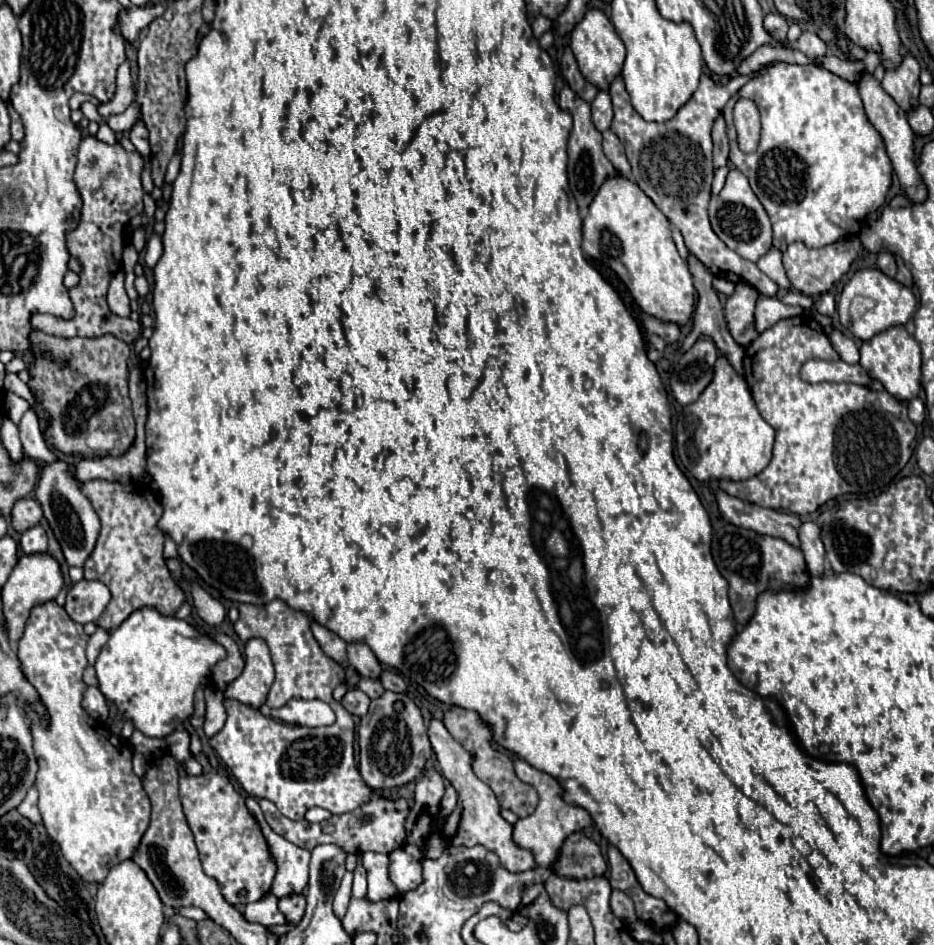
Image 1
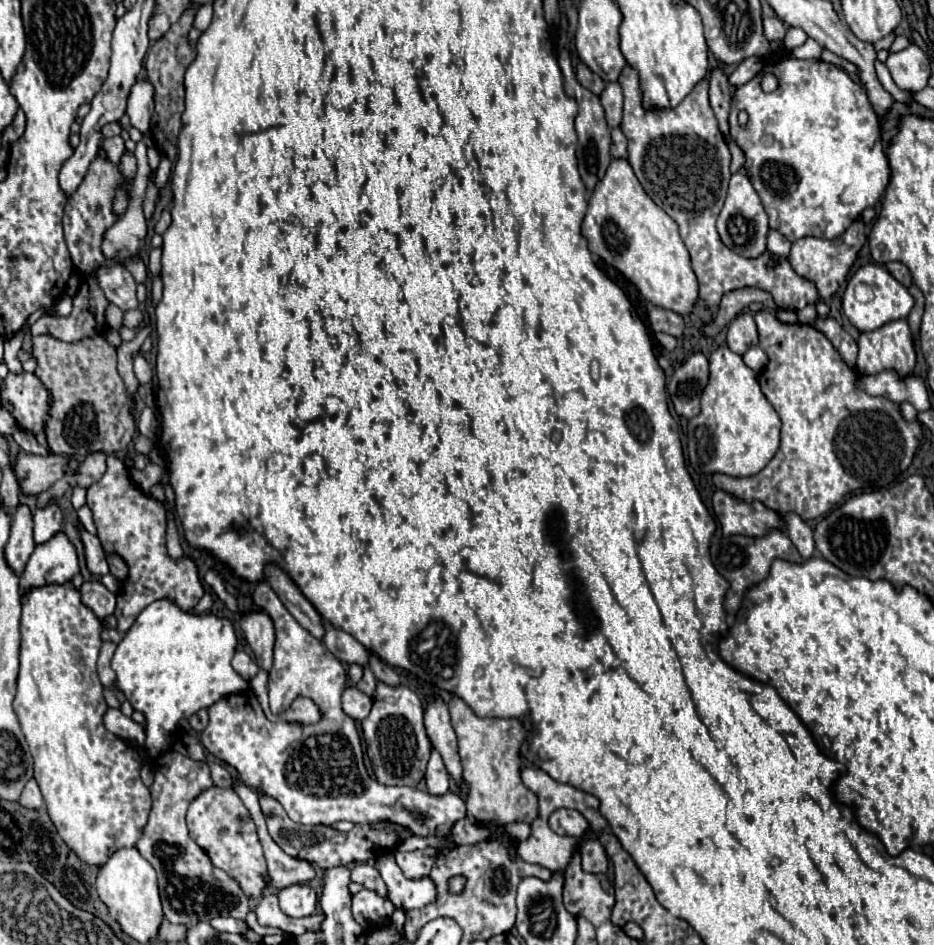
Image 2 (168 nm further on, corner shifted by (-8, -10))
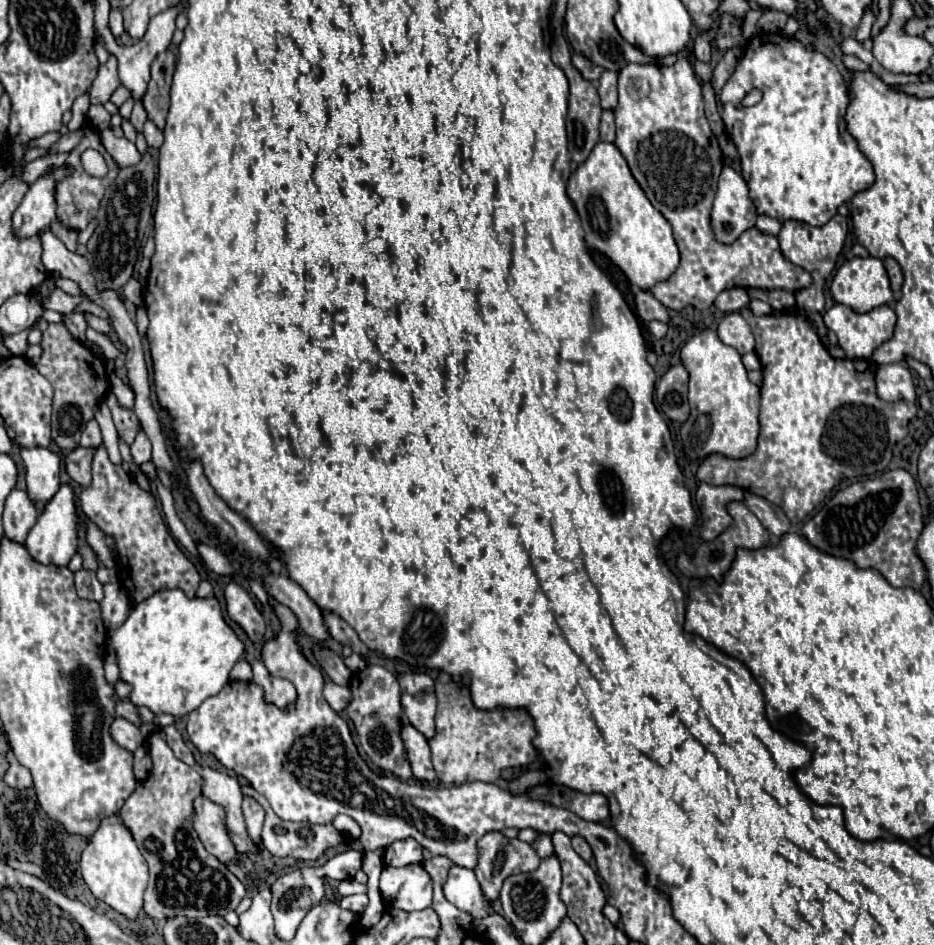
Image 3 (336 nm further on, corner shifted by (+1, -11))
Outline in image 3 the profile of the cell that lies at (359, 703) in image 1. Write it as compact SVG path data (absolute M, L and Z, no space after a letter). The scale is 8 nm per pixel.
M326 680L324 698L326 698L326 702L330 704L330 708L340 714L340 712L344 712L344 710L348 708L348 704L350 704L350 690L344 688L344 686L334 684L332 680Z

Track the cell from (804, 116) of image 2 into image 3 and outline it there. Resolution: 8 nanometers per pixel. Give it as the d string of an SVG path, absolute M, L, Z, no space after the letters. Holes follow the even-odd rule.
M762 32L762 34L756 34L754 38L748 40L748 46L746 46L746 52L744 56L738 60L738 66L734 70L734 74L728 78L726 86L722 88L720 92L720 102L722 102L722 120L726 124L726 134L728 138L732 140L732 144L736 146L738 150L738 156L740 156L740 166L742 166L742 178L746 180L748 188L750 188L750 200L754 202L756 206L756 212L758 214L764 214L764 216L770 216L774 220L778 220L780 224L784 224L786 220L798 220L798 222L806 222L810 226L822 226L826 224L830 218L836 216L838 212L838 206L852 200L852 196L856 196L858 192L864 192L866 188L870 188L870 184L874 184L874 170L872 170L872 164L870 160L862 154L862 150L858 148L858 142L854 140L854 136L850 136L848 128L846 128L846 122L844 122L844 116L846 116L846 108L850 104L850 90L848 90L848 84L846 80L842 78L842 74L838 72L838 68L820 52L808 52L804 48L802 42L798 42L796 38L786 38L782 36L780 32ZM752 88L758 88L762 90L762 100L752 106L752 108L740 108L740 100L752 90Z

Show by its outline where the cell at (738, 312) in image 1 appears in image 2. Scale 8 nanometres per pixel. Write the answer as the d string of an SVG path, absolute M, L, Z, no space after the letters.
M741 313L737 315L731 325L729 325L729 331L727 331L727 345L733 353L739 353L743 355L749 347L757 345L759 339L757 339L757 325L753 321L753 315L751 313Z

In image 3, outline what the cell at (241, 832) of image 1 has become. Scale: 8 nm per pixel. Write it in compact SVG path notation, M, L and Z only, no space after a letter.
M202 794L194 800L194 830L214 858L222 864L236 862L236 848L230 840L230 830L226 828L226 810L212 800L206 800Z

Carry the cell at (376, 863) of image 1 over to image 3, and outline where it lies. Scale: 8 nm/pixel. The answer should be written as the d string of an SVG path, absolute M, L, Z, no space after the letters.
M420 864L404 868L384 866L380 876L380 892L384 904L406 912L424 910L432 904L432 880Z

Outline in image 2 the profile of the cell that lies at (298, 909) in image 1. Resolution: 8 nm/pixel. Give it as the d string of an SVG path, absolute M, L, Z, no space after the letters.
M297 883L281 889L279 907L289 917L307 917L317 911L317 891L307 883Z

